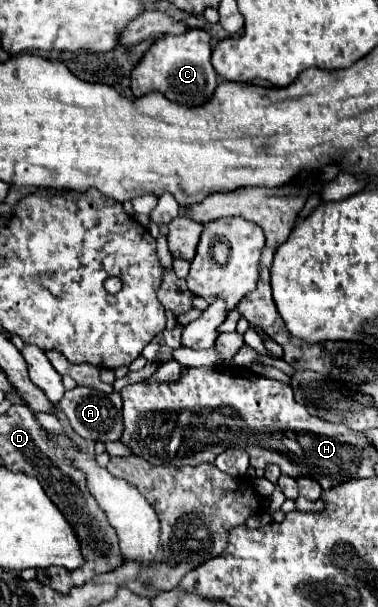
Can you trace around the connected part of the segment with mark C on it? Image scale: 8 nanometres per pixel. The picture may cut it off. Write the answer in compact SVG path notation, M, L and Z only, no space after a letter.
M188 29L182 35L162 35L132 69L130 89L134 97L142 97L150 91L160 91L170 101L182 105L202 105L218 85L218 75L210 63L210 53L210 35L204 29Z

